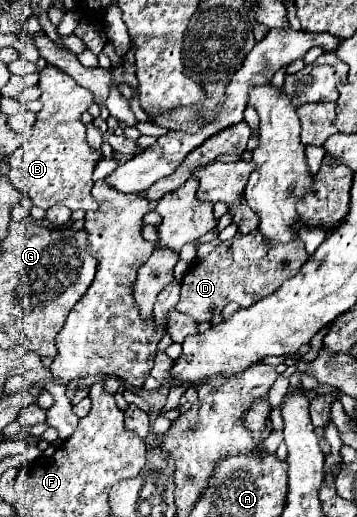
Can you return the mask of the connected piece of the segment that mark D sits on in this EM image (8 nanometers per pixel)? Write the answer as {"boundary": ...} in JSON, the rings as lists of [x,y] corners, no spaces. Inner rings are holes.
{"boundary":[[[238,232],[232,240],[220,242],[210,254],[186,270],[182,276],[176,310],[192,316],[196,322],[208,322],[214,314],[220,314],[228,302],[236,302],[242,308],[252,306],[262,300],[262,296],[270,296],[274,290],[278,290],[284,280],[298,274],[306,260],[308,254],[300,240],[294,240],[294,244],[274,244],[274,248],[266,248],[266,238],[262,232]]]}

